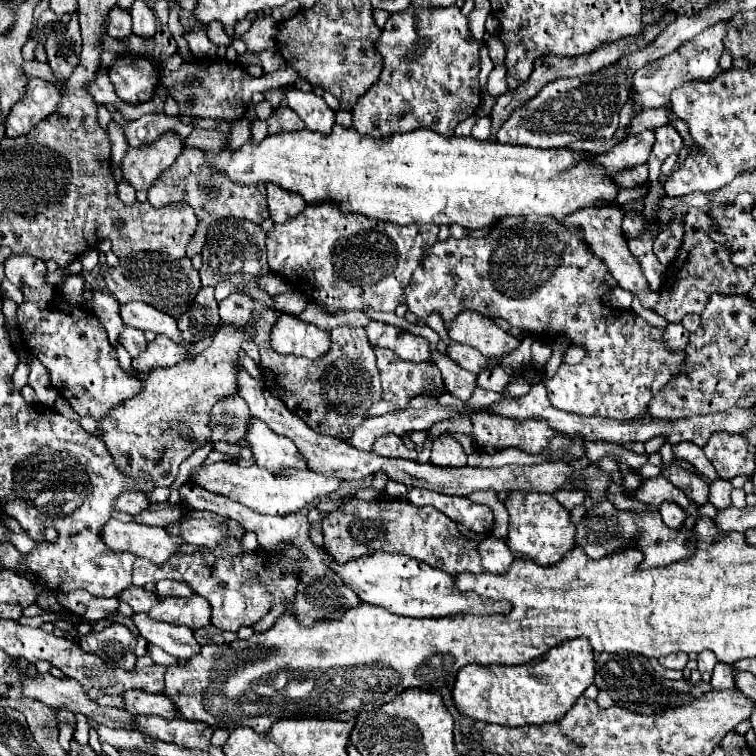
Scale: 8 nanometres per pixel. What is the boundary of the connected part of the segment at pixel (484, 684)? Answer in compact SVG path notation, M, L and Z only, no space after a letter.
M576 638L572 642L562 642L560 646L554 646L544 654L544 658L538 658L536 662L528 662L524 666L500 666L496 670L490 670L486 666L468 664L460 668L454 690L452 690L452 702L458 714L464 714L472 720L482 720L488 724L500 724L500 726L526 726L526 724L546 724L560 720L568 708L576 702L576 698L588 688L588 684L594 682L594 654L592 646L588 646L588 640Z

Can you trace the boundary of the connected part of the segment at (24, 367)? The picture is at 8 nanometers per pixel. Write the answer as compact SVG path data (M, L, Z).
M20 362L20 364L16 366L14 376L12 376L12 384L14 384L16 390L20 390L20 388L26 386L26 380L28 380L28 364L26 364L26 362Z

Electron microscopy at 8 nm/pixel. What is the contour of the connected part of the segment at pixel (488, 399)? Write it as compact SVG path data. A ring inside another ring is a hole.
M476 388L476 390L474 390L474 394L472 394L472 398L470 398L466 404L482 408L482 406L488 406L488 404L492 404L492 402L498 402L498 400L502 400L502 398L504 398L504 396L502 396L500 392L492 392L492 390Z

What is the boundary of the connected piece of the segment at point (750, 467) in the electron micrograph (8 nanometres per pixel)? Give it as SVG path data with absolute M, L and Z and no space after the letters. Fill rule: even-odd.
M716 432L702 450L720 478L732 480L736 476L754 474L754 446L750 446L740 434Z

